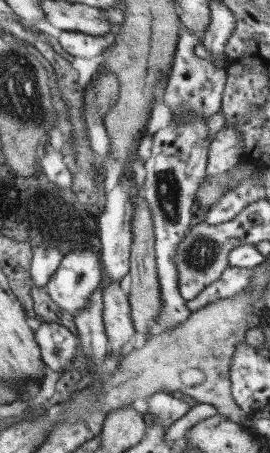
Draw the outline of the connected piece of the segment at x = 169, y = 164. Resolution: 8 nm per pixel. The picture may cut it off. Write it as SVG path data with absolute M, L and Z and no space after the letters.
M203 121L189 123L189 125L183 125L183 127L177 127L175 123L169 123L169 127L155 131L155 135L151 139L151 155L147 157L147 161L143 165L141 187L143 187L143 197L147 199L149 209L151 209L151 217L153 217L155 263L157 263L159 297L161 297L161 311L155 317L155 321L157 321L157 325L163 325L165 331L171 331L171 329L179 327L193 313L185 305L185 299L179 293L179 271L177 271L177 265L175 265L175 253L177 253L177 247L183 241L185 233L197 221L197 215L195 215L195 193L201 187L201 183L205 181L205 161L207 161L207 153L209 153L209 143L205 141L205 133L207 133L207 123L203 123Z

